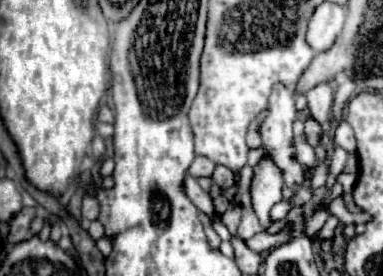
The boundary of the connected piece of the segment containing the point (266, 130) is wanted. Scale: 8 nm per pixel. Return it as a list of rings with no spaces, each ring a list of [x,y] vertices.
[[[277,84],[271,92],[269,104],[267,104],[267,118],[263,120],[263,124],[259,126],[259,134],[265,146],[265,154],[275,162],[275,166],[283,172],[283,200],[291,200],[295,196],[295,192],[301,188],[303,184],[303,170],[301,164],[297,162],[297,152],[293,146],[293,120],[295,120],[295,92],[293,88],[285,88],[281,84]]]

